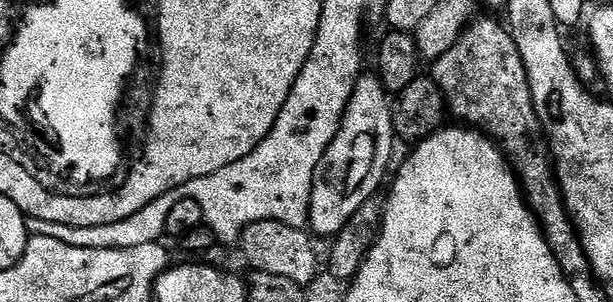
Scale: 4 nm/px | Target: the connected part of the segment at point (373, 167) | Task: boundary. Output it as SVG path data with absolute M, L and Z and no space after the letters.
M362 74L353 86L345 116L341 118L341 127L315 169L308 222L314 236L335 237L347 225L350 217L359 213L359 205L378 194L385 174L386 179L390 174L393 143L395 136L390 92L386 91L385 83L376 74Z

